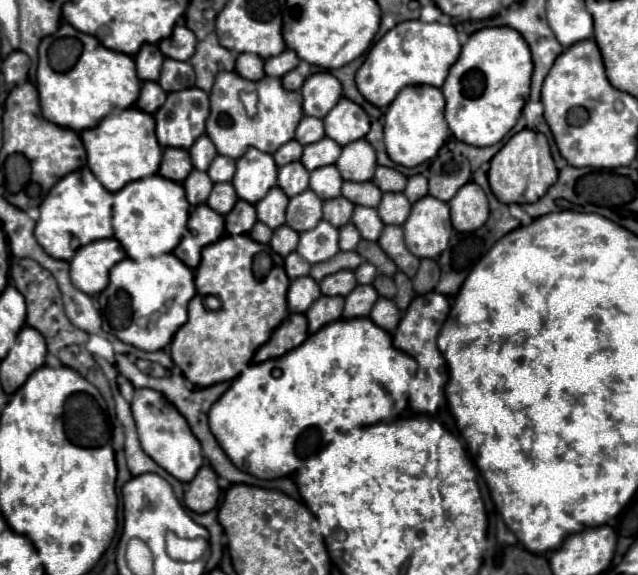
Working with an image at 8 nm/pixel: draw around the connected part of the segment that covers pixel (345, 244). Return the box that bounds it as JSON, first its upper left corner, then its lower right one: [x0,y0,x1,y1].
[339,222,361,250]

